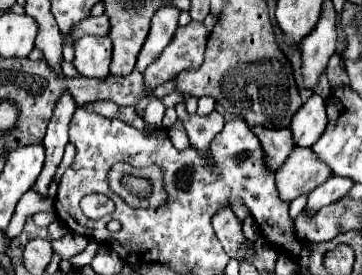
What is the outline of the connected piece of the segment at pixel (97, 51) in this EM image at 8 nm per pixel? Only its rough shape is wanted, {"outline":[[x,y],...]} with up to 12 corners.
{"outline":[[111,37],[75,41],[73,65],[83,77],[109,75]]}

